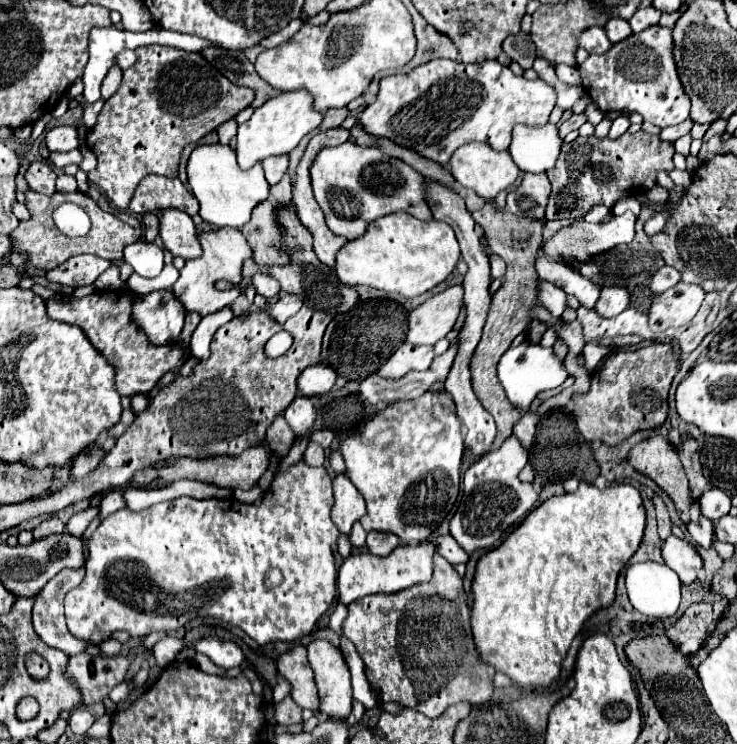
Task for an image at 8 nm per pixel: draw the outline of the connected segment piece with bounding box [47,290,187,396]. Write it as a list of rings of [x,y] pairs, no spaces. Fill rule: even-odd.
[[[125,290],[93,292],[79,300],[47,300],[47,314],[53,320],[75,324],[85,332],[89,342],[115,368],[115,390],[121,396],[149,394],[163,374],[173,372],[177,376],[187,360],[187,354],[181,348],[181,344],[153,346],[151,342],[147,342],[145,334],[139,334],[139,330],[133,326],[129,318],[131,296]]]

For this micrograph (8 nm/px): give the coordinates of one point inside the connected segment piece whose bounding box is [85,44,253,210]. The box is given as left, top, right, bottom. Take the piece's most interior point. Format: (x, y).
(170, 98)

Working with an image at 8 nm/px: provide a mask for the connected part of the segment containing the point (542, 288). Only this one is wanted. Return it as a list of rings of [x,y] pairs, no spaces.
[[[537,280],[537,300],[555,316],[559,318],[561,312],[565,310],[565,292],[545,280]]]

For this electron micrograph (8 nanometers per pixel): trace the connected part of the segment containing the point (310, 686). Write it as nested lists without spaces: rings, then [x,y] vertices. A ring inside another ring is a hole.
[[[295,646],[293,650],[281,654],[277,660],[277,670],[291,684],[291,698],[301,708],[311,708],[315,712],[319,706],[319,696],[313,682],[313,670],[307,660],[307,648]]]

